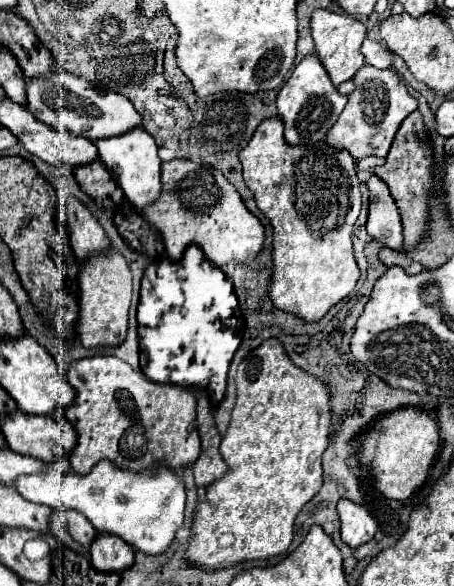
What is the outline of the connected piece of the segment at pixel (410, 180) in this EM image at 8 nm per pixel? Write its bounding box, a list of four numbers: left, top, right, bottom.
[373,111,435,249]

